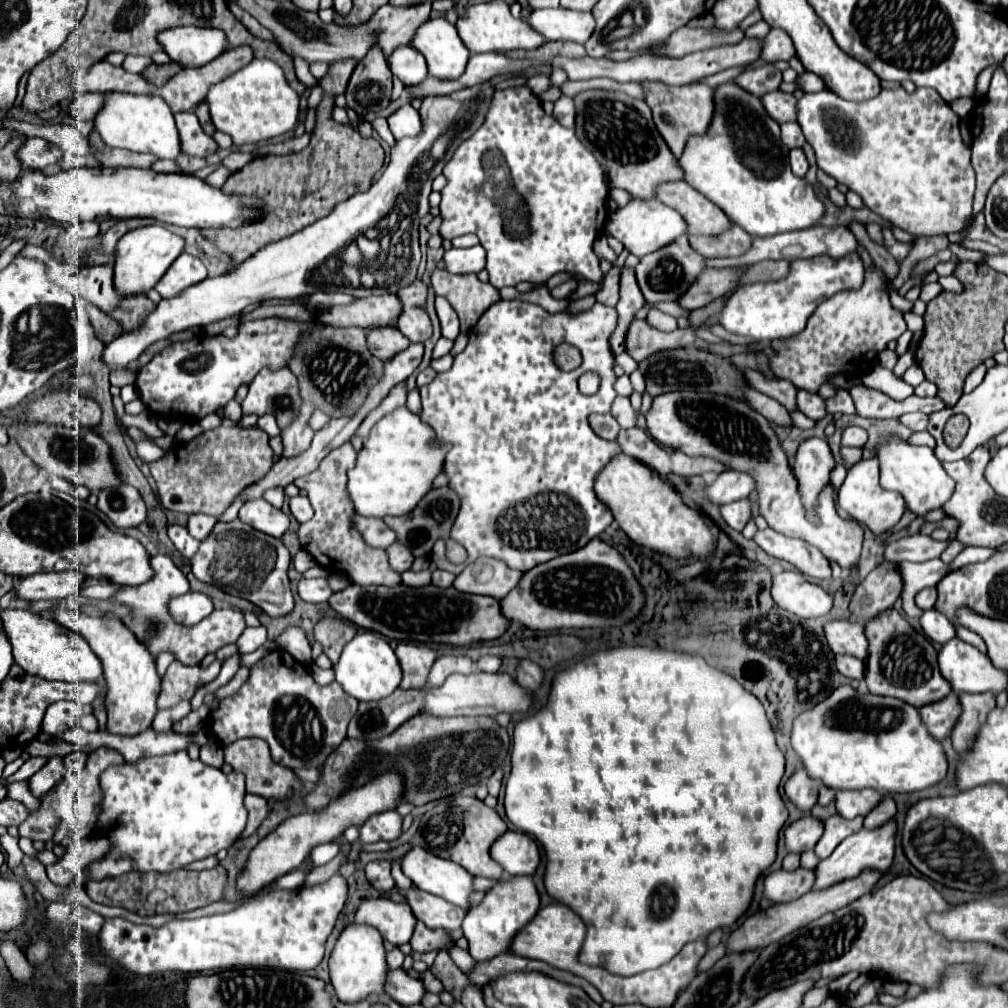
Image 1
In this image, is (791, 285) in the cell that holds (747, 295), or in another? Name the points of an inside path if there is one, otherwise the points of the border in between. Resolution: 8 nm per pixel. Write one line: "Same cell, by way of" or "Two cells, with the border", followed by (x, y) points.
Same cell, by way of (769, 291)

